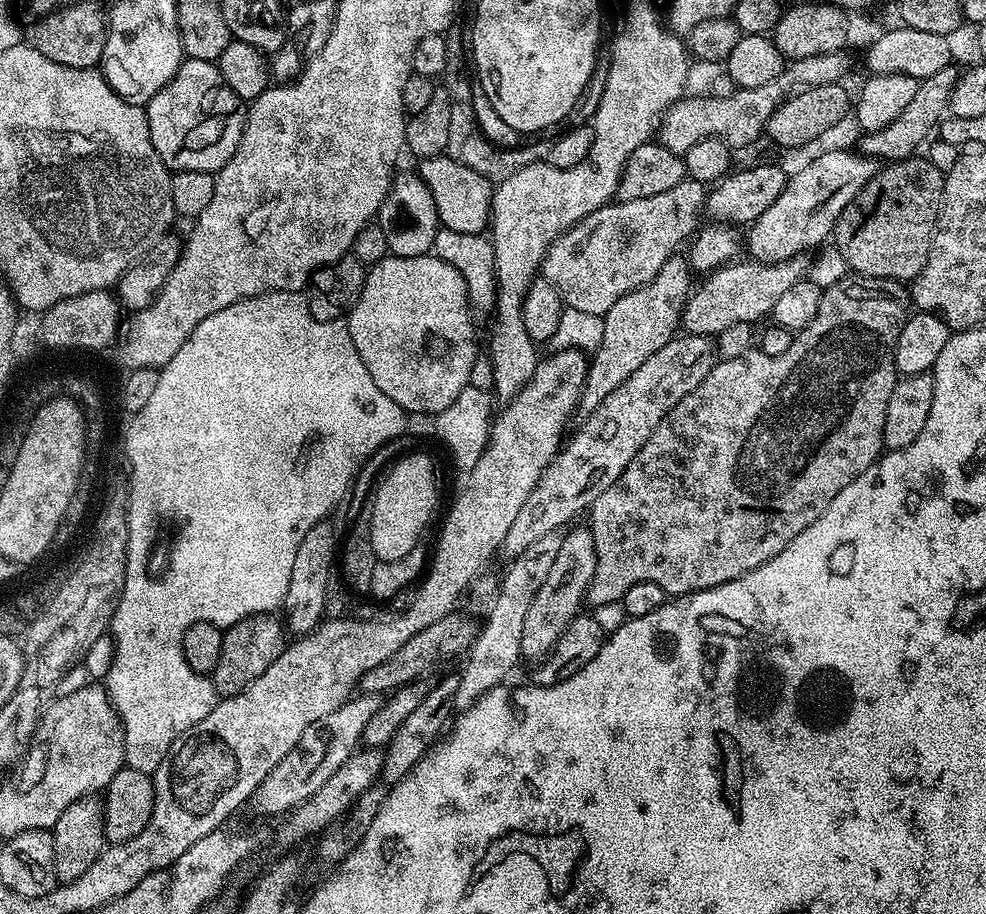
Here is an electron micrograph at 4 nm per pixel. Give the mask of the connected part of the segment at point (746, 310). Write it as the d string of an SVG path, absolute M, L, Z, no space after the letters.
M803 255L783 260L777 264L761 264L759 262L733 262L716 269L707 277L704 285L697 287L689 295L684 306L682 328L685 333L694 336L719 337L722 330L734 326L738 322L755 325L756 320L771 313L774 302L785 290L790 290L794 282L805 279L809 271L809 261Z

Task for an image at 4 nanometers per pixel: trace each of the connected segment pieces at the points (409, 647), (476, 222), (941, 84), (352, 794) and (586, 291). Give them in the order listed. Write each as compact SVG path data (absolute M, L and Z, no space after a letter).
M453 614L442 618L442 622L434 622L434 626L426 626L419 634L414 634L406 646L402 646L382 666L374 666L374 670L367 672L358 685L359 691L364 694L391 694L398 688L409 685L421 679L420 675L431 666L435 660L443 656L456 656L467 653L476 640L478 628L474 623L463 620L460 614Z
M447 154L420 160L418 175L428 187L432 196L435 219L450 230L458 230L461 234L483 233L489 227L492 215L493 181L482 178L470 166L462 166L462 162L452 160Z
M949 66L939 70L938 74L934 74L932 77L921 79L918 94L914 94L910 106L906 106L903 114L896 118L890 126L886 126L877 132L862 135L858 143L859 151L863 155L872 157L877 162L913 159L919 153L916 151L919 150L920 143L922 143L922 148L925 141L933 135L934 129L939 125L940 121L945 119L952 102L952 91L961 75L961 69L958 70L956 66Z
M361 747L353 752L352 757L313 794L305 804L300 804L292 809L290 815L283 821L284 825L280 828L280 840L284 844L296 844L299 840L304 840L307 836L315 837L317 833L333 824L340 816L344 815L349 808L359 801L362 793L370 790L373 784L381 779L384 770L384 748Z
M686 178L673 189L651 195L650 198L616 200L604 205L577 222L550 245L541 264L541 275L559 291L567 307L603 317L618 298L652 281L669 257L675 255L680 242L695 233L707 193L704 184Z

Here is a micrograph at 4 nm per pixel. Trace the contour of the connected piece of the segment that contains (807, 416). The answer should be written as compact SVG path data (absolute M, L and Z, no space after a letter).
M847 274L829 288L823 289L818 302L818 314L807 326L793 335L790 350L786 354L771 356L759 350L749 350L738 358L729 360L717 359L710 374L702 378L700 385L646 438L646 446L634 454L630 466L621 474L619 480L610 490L602 490L590 509L590 527L596 539L596 569L594 578L588 587L587 603L593 609L607 604L623 601L626 590L634 586L634 582L654 582L662 586L662 590L672 598L686 596L690 592L701 592L714 586L722 586L731 580L742 578L750 570L770 562L781 550L806 526L810 526L854 482L854 478L862 475L876 460L880 459L884 448L884 423L886 422L886 402L890 402L890 394L898 379L894 362L894 346L898 342L898 334L902 334L904 321L910 315L910 300L899 283L895 280L879 280L869 276Z

